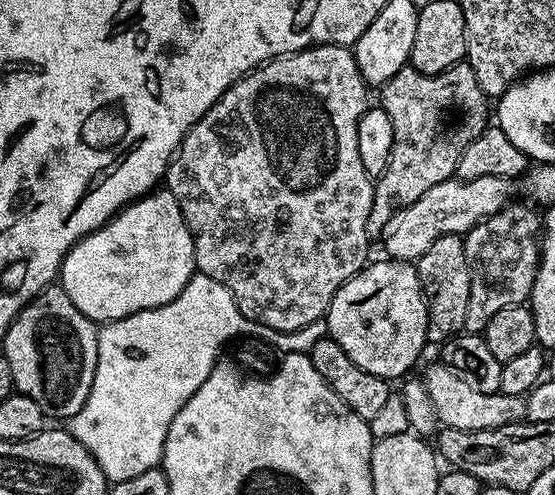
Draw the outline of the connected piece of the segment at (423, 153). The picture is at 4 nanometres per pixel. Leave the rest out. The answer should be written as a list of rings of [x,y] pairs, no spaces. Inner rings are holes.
[[[465,62],[453,64],[435,76],[425,76],[415,68],[401,68],[386,84],[381,85],[382,107],[392,121],[392,154],[388,154],[388,166],[377,177],[372,198],[372,210],[368,214],[368,234],[378,238],[385,233],[388,222],[401,210],[412,206],[432,186],[451,179],[458,171],[458,163],[464,150],[488,127],[486,115],[492,108],[472,66]],[[455,108],[462,117],[449,128],[446,115]]]

